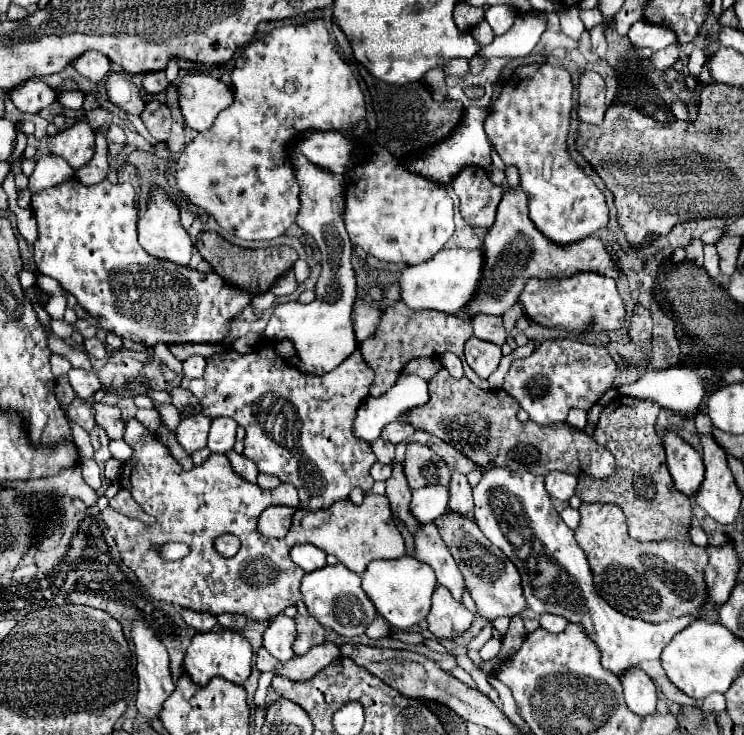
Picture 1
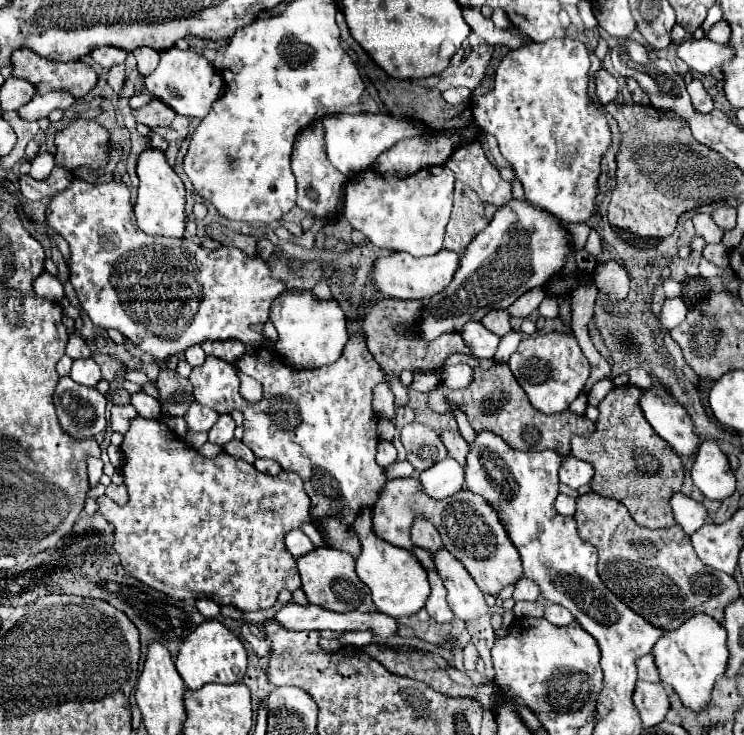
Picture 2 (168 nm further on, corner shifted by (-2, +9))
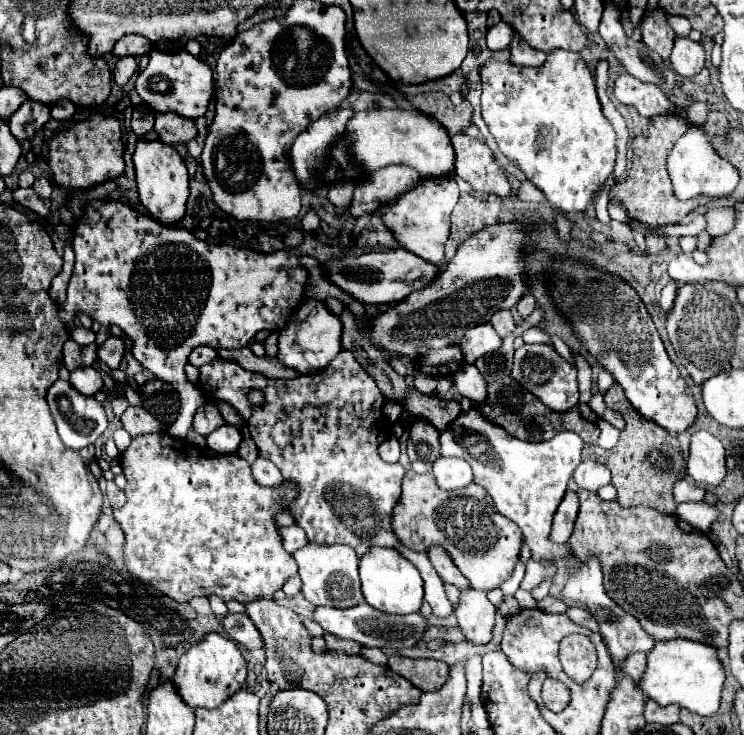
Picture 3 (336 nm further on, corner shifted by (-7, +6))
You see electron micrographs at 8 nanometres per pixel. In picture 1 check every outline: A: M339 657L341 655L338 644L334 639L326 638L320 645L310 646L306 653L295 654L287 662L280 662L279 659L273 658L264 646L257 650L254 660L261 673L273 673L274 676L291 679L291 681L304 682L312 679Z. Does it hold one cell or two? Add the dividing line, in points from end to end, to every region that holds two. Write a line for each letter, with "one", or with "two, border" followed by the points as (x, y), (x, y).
A: one

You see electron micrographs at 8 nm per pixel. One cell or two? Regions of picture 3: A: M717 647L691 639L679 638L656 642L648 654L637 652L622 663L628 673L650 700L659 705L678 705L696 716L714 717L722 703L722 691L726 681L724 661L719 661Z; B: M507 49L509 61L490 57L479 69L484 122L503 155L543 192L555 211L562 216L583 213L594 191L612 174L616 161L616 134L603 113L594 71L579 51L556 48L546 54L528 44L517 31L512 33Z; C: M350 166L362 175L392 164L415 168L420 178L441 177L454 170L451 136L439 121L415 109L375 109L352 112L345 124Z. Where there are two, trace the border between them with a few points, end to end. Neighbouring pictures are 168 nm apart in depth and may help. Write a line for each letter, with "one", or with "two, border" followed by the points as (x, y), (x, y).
A: two, border (647, 654), (645, 672), (639, 683)
B: two, border (546, 54), (544, 61), (539, 65), (519, 65), (509, 62)
C: one

